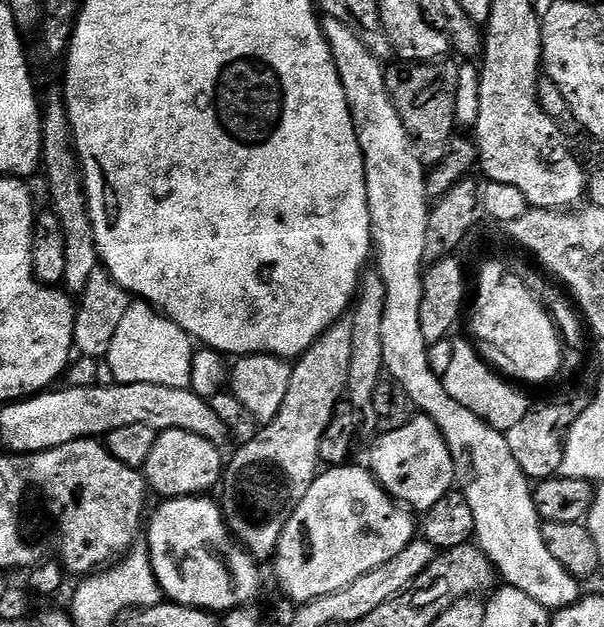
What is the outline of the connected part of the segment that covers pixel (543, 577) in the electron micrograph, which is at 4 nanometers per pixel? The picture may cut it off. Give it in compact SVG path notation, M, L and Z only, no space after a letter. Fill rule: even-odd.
M326 16L322 20L323 26L323 34L326 36L326 41L330 45L331 54L334 57L335 66L338 69L339 78L342 81L342 87L345 88L346 101L349 103L350 107L350 115L354 121L354 127L357 131L358 137L358 145L362 149L362 155L364 161L367 163L367 202L369 203L369 213L370 213L370 225L371 225L371 234L372 240L375 246L375 260L377 259L376 266L378 268L379 274L382 276L382 282L385 283L385 291L386 291L386 303L381 309L381 323L377 325L377 332L381 335L381 345L383 345L383 366L384 370L399 383L400 387L403 389L404 393L407 395L408 399L406 400L414 407L414 405L418 408L416 409L422 416L427 416L430 418L432 422L439 428L442 433L442 437L446 441L446 445L449 447L451 458L454 461L455 467L455 476L458 488L461 487L462 500L468 505L469 509L471 509L471 514L473 515L474 521L474 540L476 545L484 552L484 554L489 558L492 565L496 569L496 572L500 575L502 582L509 586L510 588L517 589L519 591L525 592L525 595L529 595L531 599L535 599L537 603L541 603L544 608L550 611L556 611L556 609L567 609L570 610L573 606L577 605L582 598L581 589L579 585L581 585L580 580L574 576L564 567L564 565L557 559L555 555L553 555L551 551L551 547L547 542L546 534L543 530L543 522L541 517L538 515L537 507L535 505L535 501L533 499L533 485L529 478L525 475L523 471L521 471L521 467L517 464L513 456L513 451L509 448L509 443L507 436L504 432L499 431L489 424L487 424L484 420L477 417L475 413L475 409L470 407L465 407L461 405L461 403L457 403L455 399L451 398L448 389L445 388L442 378L440 374L437 374L433 371L431 367L430 360L430 350L429 350L429 342L427 337L424 335L424 324L425 324L425 264L423 261L423 256L425 255L425 243L426 243L426 233L427 233L427 224L428 217L431 214L432 206L430 204L427 205L427 197L429 198L429 173L428 170L423 170L423 165L419 162L419 157L415 153L415 143L412 139L409 132L403 125L403 120L400 118L398 111L396 110L394 101L392 101L390 96L390 90L387 87L386 83L386 74L383 73L383 69L381 67L382 62L375 57L375 55L365 47L363 43L361 43L360 39L351 29L345 27L343 23L337 20L335 17Z

